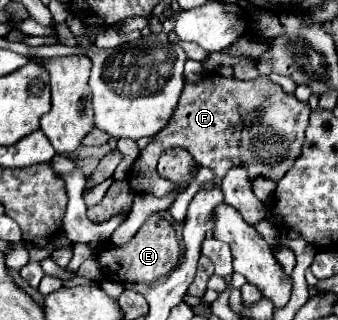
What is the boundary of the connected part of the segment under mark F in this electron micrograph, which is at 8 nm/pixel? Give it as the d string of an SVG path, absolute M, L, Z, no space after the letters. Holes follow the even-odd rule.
M206 74L196 84L186 82L168 128L160 130L140 152L140 164L146 164L146 170L156 170L158 158L166 148L186 146L192 150L192 156L199 165L214 172L216 182L222 182L234 166L246 166L250 180L268 178L278 182L302 154L308 116L308 102L300 102L294 94L286 94L266 76L242 82L220 74ZM258 110L262 114L246 122L246 118Z

